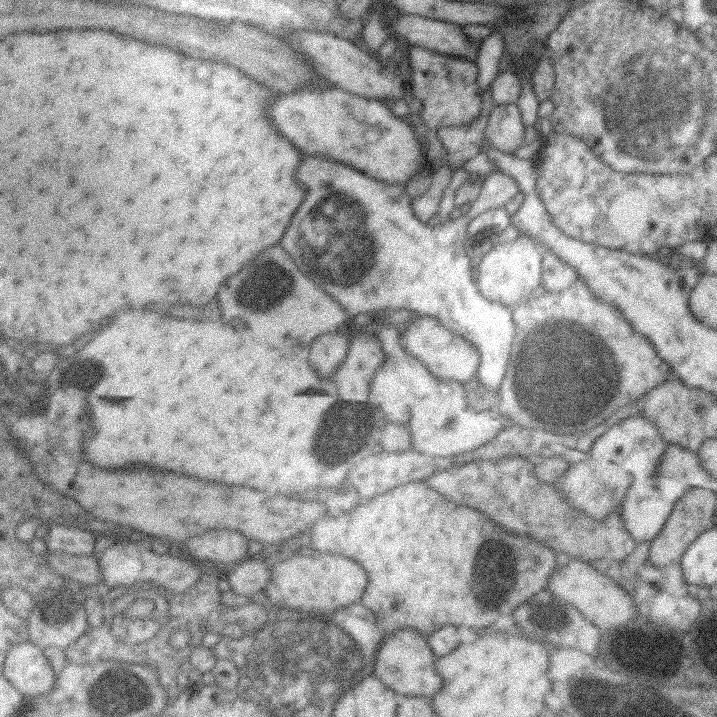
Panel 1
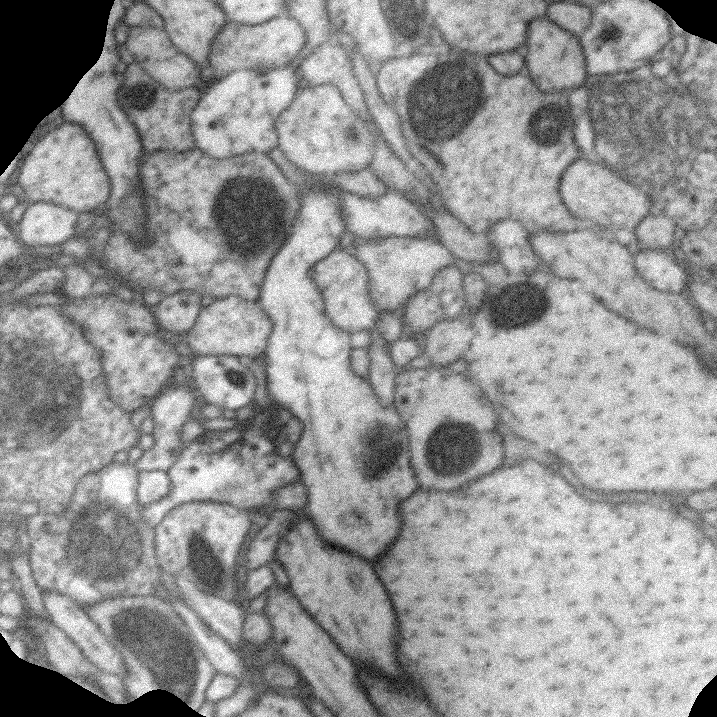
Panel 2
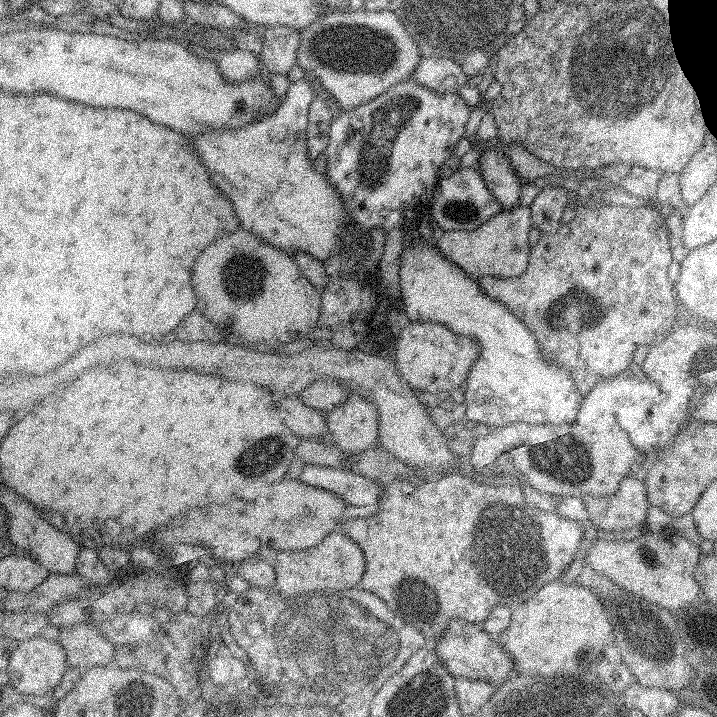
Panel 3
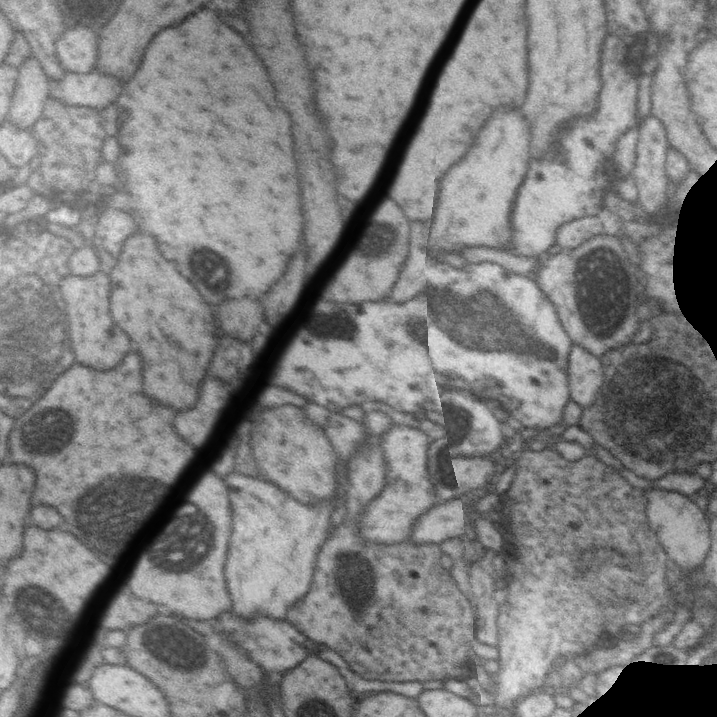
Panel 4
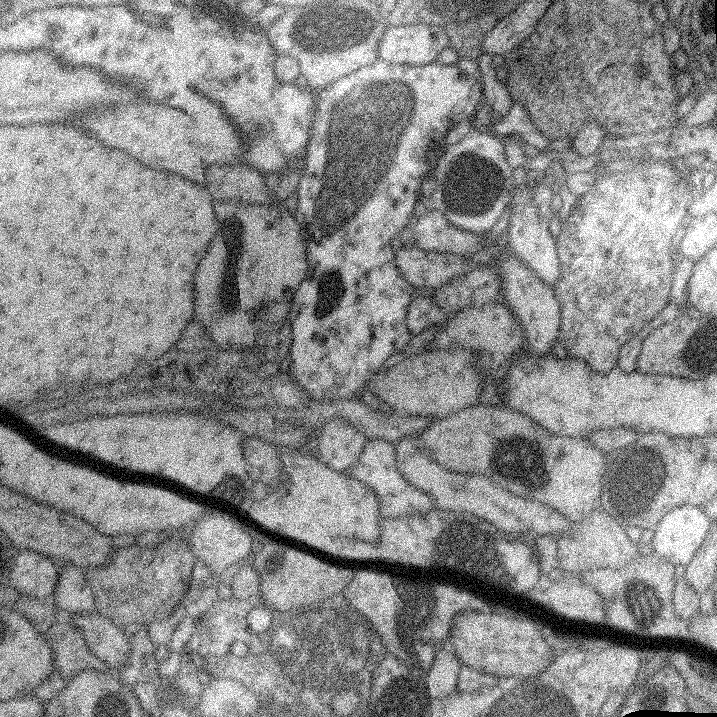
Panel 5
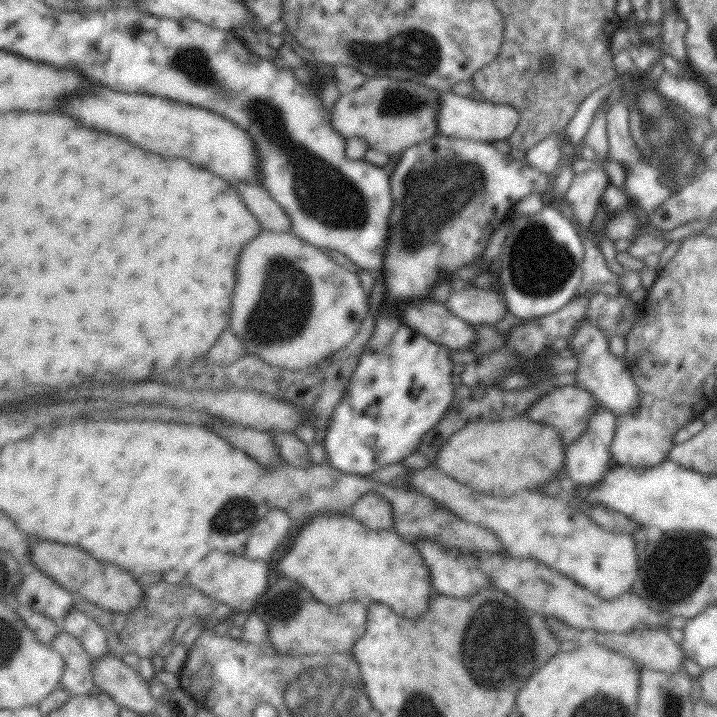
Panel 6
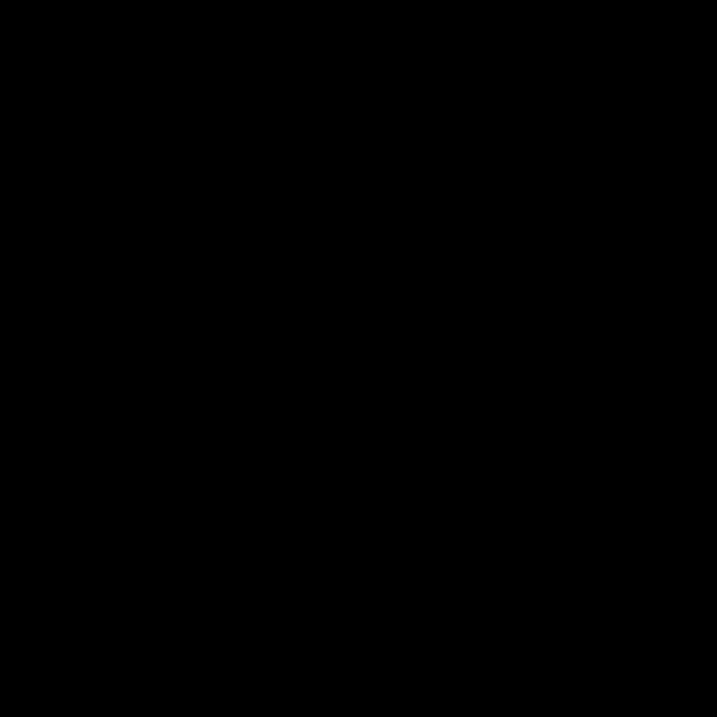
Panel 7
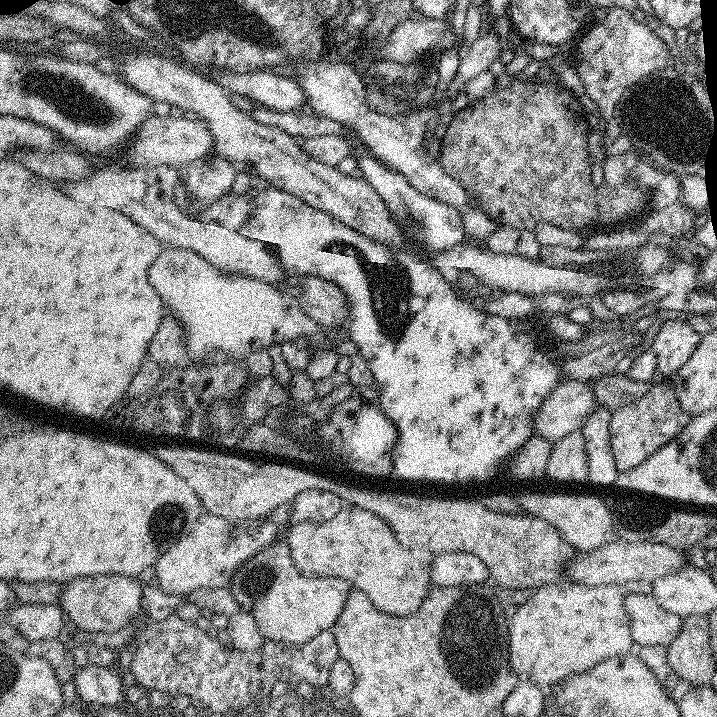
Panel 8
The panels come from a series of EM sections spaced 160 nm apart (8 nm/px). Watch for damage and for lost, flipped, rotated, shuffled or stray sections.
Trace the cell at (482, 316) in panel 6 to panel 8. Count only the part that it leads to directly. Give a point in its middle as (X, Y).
(324, 303)

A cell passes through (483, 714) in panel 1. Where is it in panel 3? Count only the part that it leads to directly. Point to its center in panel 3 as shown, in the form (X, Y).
(560, 631)

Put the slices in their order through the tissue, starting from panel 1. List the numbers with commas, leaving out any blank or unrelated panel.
1, 2, 3, 4, 5, 6, 8

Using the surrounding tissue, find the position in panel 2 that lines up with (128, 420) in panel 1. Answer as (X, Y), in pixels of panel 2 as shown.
(675, 430)

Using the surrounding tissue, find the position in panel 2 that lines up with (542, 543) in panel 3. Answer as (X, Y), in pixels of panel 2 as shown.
(414, 77)

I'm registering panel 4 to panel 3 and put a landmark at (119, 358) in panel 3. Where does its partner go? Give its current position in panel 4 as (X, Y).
(317, 148)

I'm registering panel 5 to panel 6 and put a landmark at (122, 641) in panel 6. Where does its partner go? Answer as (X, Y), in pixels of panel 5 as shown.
(121, 615)

